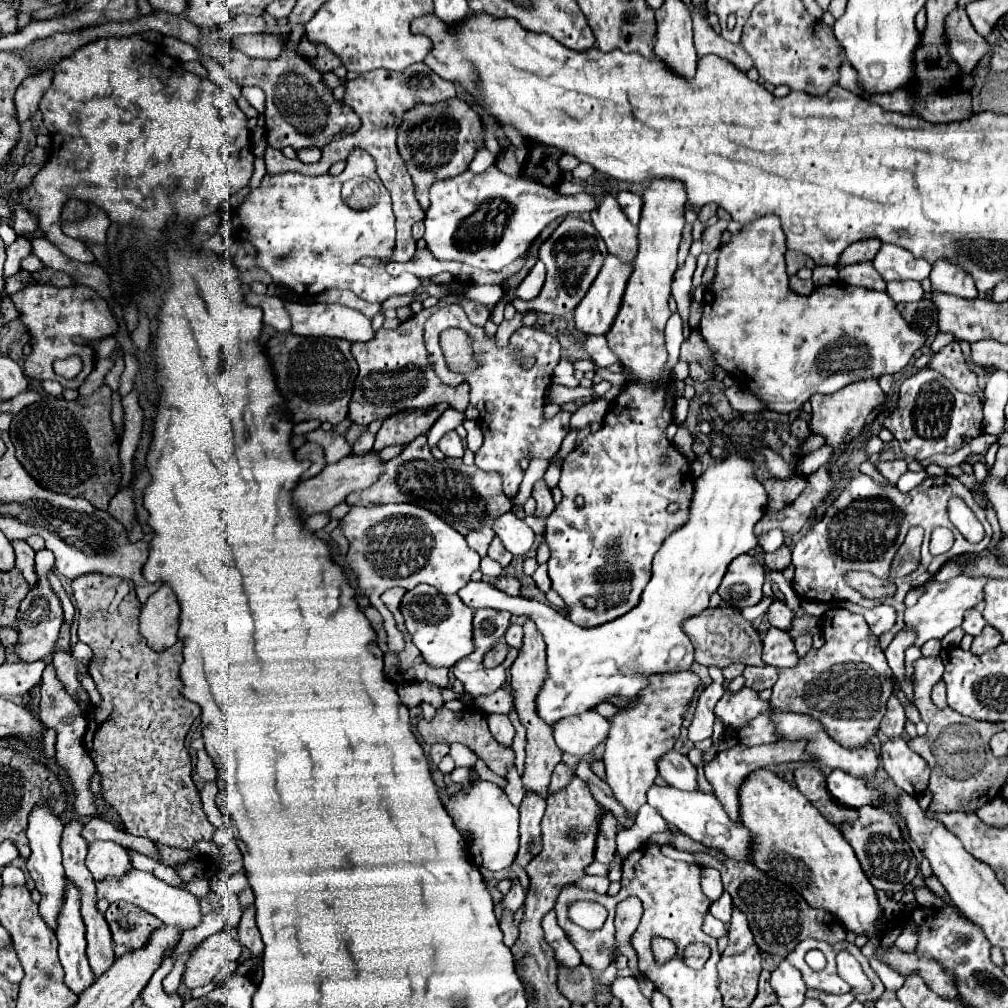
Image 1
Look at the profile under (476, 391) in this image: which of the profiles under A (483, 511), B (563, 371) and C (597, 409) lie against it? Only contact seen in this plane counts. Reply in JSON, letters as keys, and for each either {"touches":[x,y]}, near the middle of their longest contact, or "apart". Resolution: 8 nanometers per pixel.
{"A":{"touches":[496,473]},"B":{"touches":[553,369]},"C":{"touches":[569,421]}}

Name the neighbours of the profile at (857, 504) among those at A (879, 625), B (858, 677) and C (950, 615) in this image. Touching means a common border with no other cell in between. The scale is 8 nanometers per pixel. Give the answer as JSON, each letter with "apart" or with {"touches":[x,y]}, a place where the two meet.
{"A":{"touches":[895,619]},"B":{"touches":[879,644]},"C":{"touches":[902,618]}}

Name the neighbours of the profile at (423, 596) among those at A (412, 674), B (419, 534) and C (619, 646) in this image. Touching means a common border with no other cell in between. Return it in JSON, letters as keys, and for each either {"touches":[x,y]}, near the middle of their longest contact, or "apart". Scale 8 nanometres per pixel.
{"A":{"touches":[413,641]},"B":{"touches":[431,586]},"C":{"touches":[464,602]}}

